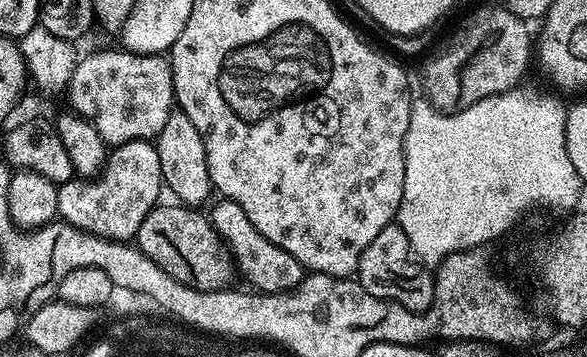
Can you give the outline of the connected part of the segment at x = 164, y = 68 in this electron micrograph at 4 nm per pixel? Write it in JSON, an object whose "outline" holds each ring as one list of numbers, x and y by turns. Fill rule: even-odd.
{"outline":[[123,49,96,51,77,62,68,83,67,97,72,102,71,110,92,123,110,145,130,143,135,139,152,141,158,133,162,133,162,125,166,125,166,117,174,109,172,65,164,55,136,55]]}

